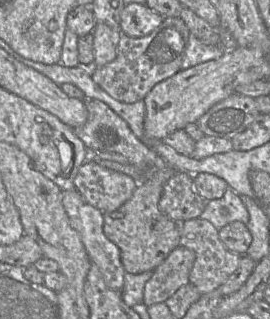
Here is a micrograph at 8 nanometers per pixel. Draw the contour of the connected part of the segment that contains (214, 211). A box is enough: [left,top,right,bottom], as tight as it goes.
[199,187,249,230]

